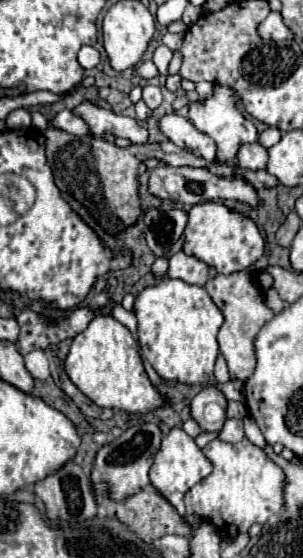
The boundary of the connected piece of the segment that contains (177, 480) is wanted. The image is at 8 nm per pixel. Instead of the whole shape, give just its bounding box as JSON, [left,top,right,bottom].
[150,428,212,496]

